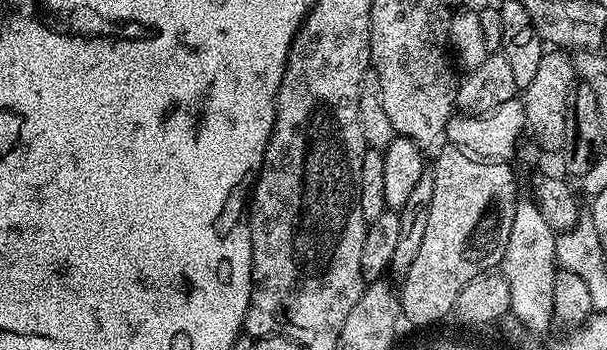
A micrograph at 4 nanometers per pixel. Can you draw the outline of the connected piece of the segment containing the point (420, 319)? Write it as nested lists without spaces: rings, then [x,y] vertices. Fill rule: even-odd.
[[[447,145],[446,150],[442,150],[438,154],[438,159],[433,159],[432,173],[434,183],[432,184],[432,208],[428,211],[428,228],[424,231],[424,241],[420,243],[420,252],[416,255],[416,260],[412,260],[412,268],[408,268],[408,272],[401,279],[402,290],[400,289],[400,301],[402,304],[401,317],[411,322],[414,328],[423,328],[425,326],[433,326],[445,318],[446,313],[456,299],[458,289],[463,284],[469,284],[472,280],[476,280],[482,274],[488,274],[500,266],[501,258],[506,256],[508,248],[508,236],[512,232],[512,220],[516,216],[516,208],[520,201],[518,195],[518,182],[514,179],[514,170],[510,167],[509,161],[492,162],[485,158],[475,158],[473,154],[466,154],[463,150],[458,150],[452,145]]]

